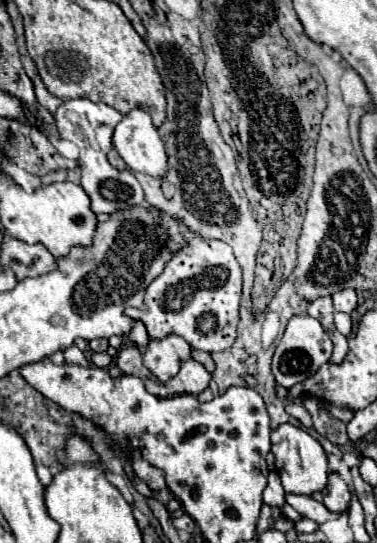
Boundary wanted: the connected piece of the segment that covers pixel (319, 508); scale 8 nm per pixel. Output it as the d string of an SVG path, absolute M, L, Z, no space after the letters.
M285 494L285 502L291 504L303 518L311 518L311 520L315 520L317 524L321 524L321 522L325 522L325 520L329 520L329 518L337 518L337 516L339 516L339 514L327 512L327 508L325 508L321 502L313 500L311 496Z

